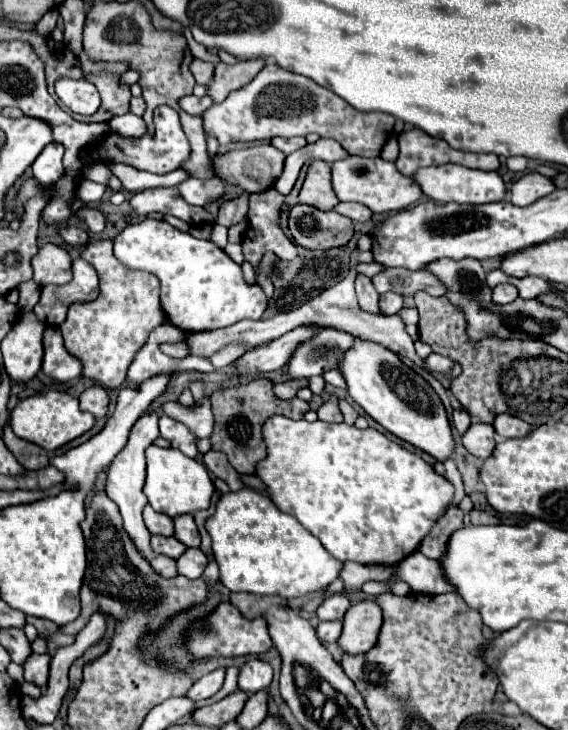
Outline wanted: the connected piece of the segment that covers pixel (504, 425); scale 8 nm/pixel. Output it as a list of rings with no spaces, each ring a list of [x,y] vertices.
[[[499,414],[493,420],[493,428],[503,438],[523,438],[529,432],[529,424],[525,424],[523,420],[519,420],[515,416],[509,416],[509,414]]]

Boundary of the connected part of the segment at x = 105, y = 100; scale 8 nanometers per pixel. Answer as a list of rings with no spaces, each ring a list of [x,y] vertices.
[[[97,74],[97,76],[87,76],[87,80],[91,84],[97,86],[99,94],[101,94],[101,106],[93,116],[81,116],[71,112],[67,106],[63,106],[63,102],[57,98],[57,104],[67,110],[75,120],[85,120],[85,122],[109,122],[113,116],[119,114],[127,114],[129,112],[129,100],[131,100],[131,92],[129,86],[121,88],[119,76],[111,76],[111,74]]]

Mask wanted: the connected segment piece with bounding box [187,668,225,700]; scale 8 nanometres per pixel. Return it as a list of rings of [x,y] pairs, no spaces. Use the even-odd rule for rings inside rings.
[[[217,668],[209,674],[205,674],[201,680],[197,680],[191,690],[187,692],[189,698],[193,700],[203,700],[203,698],[211,698],[221,686],[223,686],[223,680],[225,680],[225,668]]]

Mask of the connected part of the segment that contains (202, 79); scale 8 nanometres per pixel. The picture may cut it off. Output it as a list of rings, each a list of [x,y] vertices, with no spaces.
[[[199,60],[199,66],[189,67],[190,71],[193,72],[193,76],[195,76],[195,80],[197,80],[197,84],[203,84],[203,86],[207,86],[211,82],[213,68],[215,68],[213,64],[203,62],[203,60]]]

